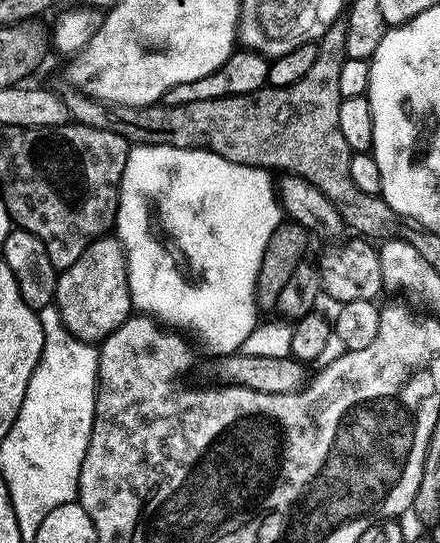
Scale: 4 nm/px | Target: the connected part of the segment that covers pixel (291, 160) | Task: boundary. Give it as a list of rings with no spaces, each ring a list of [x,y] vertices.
[[[338,20],[334,24],[330,24],[330,28],[324,35],[318,39],[320,51],[314,60],[314,65],[310,67],[310,72],[306,72],[306,76],[302,76],[302,80],[298,80],[289,86],[269,86],[265,85],[260,90],[255,90],[249,94],[242,96],[222,96],[218,100],[190,100],[190,104],[174,104],[173,106],[165,106],[163,104],[153,104],[150,106],[113,106],[111,104],[105,105],[103,102],[98,102],[94,98],[88,97],[84,92],[72,92],[67,95],[68,107],[72,113],[72,122],[89,126],[90,128],[102,128],[103,130],[113,130],[118,132],[118,136],[122,136],[130,144],[137,146],[173,146],[174,148],[186,148],[187,150],[210,150],[213,154],[222,156],[231,162],[239,162],[247,164],[253,168],[269,168],[274,166],[280,169],[280,172],[287,172],[301,177],[302,180],[313,185],[314,188],[326,195],[329,200],[336,206],[337,212],[340,213],[343,225],[348,225],[350,229],[364,240],[387,240],[398,239],[398,228],[401,226],[402,219],[398,212],[394,212],[394,208],[390,208],[390,204],[386,204],[380,194],[371,194],[370,192],[362,192],[362,188],[358,188],[358,184],[354,184],[354,180],[350,177],[350,160],[353,156],[351,150],[346,144],[345,138],[342,137],[342,128],[338,128],[338,108],[340,107],[340,89],[338,88],[338,80],[342,73],[342,64],[344,59],[348,57],[346,52],[346,21]]]

